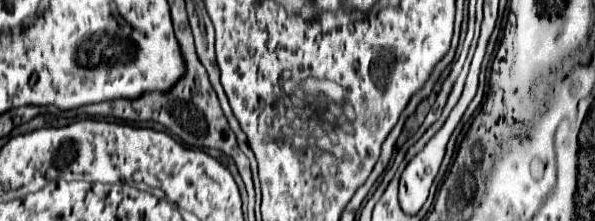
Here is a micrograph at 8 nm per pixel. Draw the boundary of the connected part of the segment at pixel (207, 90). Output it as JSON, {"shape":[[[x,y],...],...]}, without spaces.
{"shape":[[[187,61],[187,73],[185,77],[167,93],[149,93],[143,95],[141,99],[135,101],[113,101],[113,103],[97,103],[97,105],[85,105],[79,109],[81,115],[97,115],[97,117],[119,117],[123,121],[157,121],[165,125],[173,135],[177,135],[183,143],[199,149],[219,149],[233,157],[243,183],[247,187],[249,195],[255,195],[253,191],[253,179],[251,179],[251,169],[249,169],[249,159],[243,155],[243,151],[237,147],[237,139],[221,111],[217,93],[213,91],[207,71],[199,61]]]}

